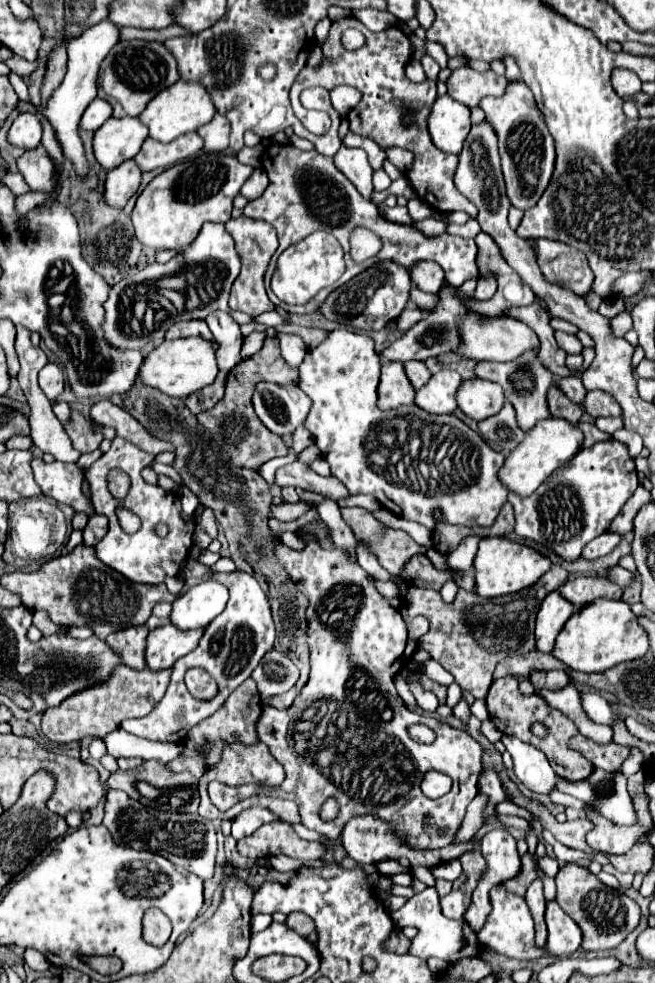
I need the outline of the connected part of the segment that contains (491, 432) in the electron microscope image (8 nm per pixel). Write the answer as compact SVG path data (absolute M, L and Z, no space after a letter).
M506 403L502 407L500 413L492 415L490 419L484 419L478 423L480 435L484 437L484 441L488 441L490 445L494 445L500 453L504 453L506 457L510 455L510 451L524 439L524 431L518 427L516 421L516 413L514 407L510 403Z

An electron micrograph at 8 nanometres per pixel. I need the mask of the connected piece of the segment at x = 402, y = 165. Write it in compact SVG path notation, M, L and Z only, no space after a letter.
M388 147L386 149L386 157L388 157L390 163L394 163L398 167L400 173L404 173L404 169L408 169L412 165L412 159L414 159L412 153L402 149L402 147Z

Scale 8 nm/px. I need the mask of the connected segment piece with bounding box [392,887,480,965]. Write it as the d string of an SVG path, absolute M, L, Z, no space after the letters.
M428 887L422 893L414 895L404 907L394 911L392 919L396 921L398 927L412 925L418 929L418 935L410 941L410 949L408 949L408 953L414 957L420 957L423 960L427 960L428 957L438 957L438 959L444 959L448 965L456 963L462 957L480 957L480 943L476 933L466 921L454 921L442 915L438 893L434 887Z

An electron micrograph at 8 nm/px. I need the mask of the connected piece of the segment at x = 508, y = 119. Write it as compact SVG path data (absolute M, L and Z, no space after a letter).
M510 83L502 97L486 97L480 107L498 135L498 151L506 181L506 195L516 209L530 209L538 203L554 171L554 139L534 103L532 91L524 83Z

